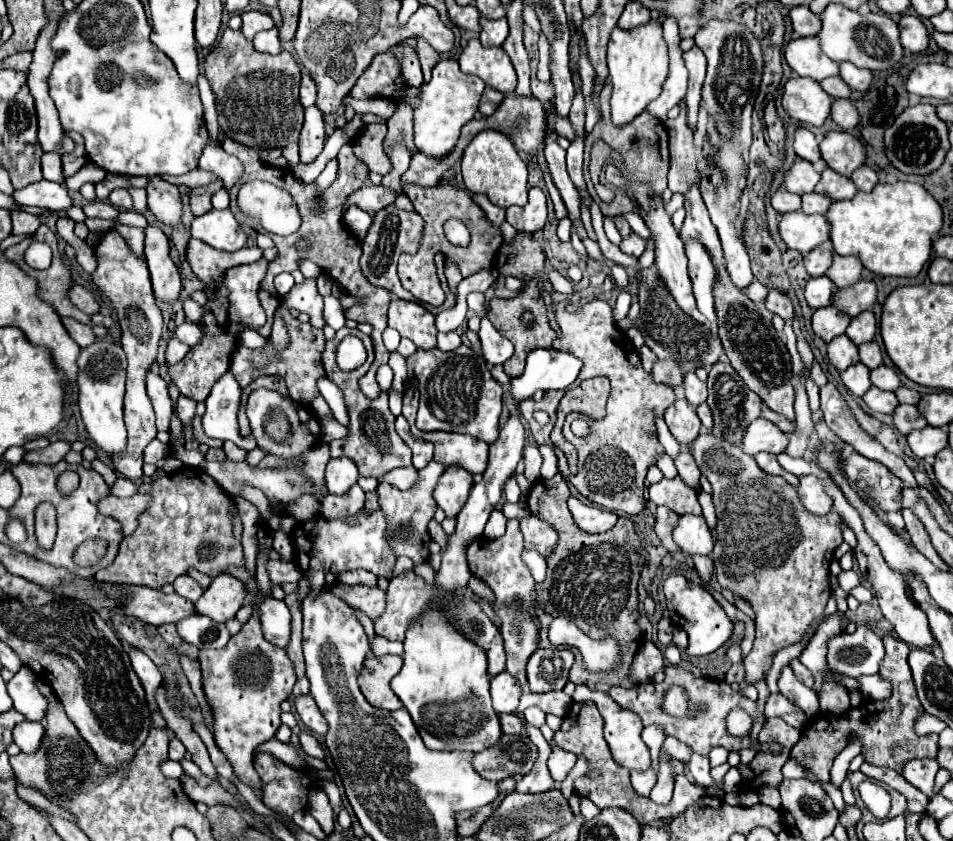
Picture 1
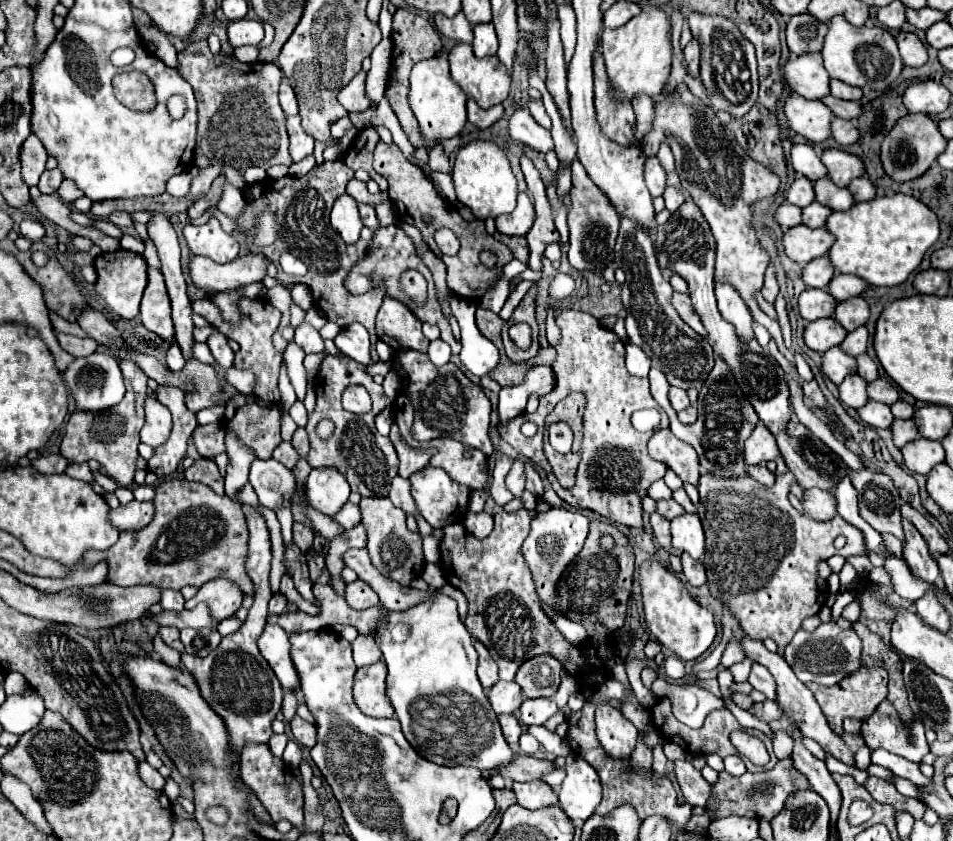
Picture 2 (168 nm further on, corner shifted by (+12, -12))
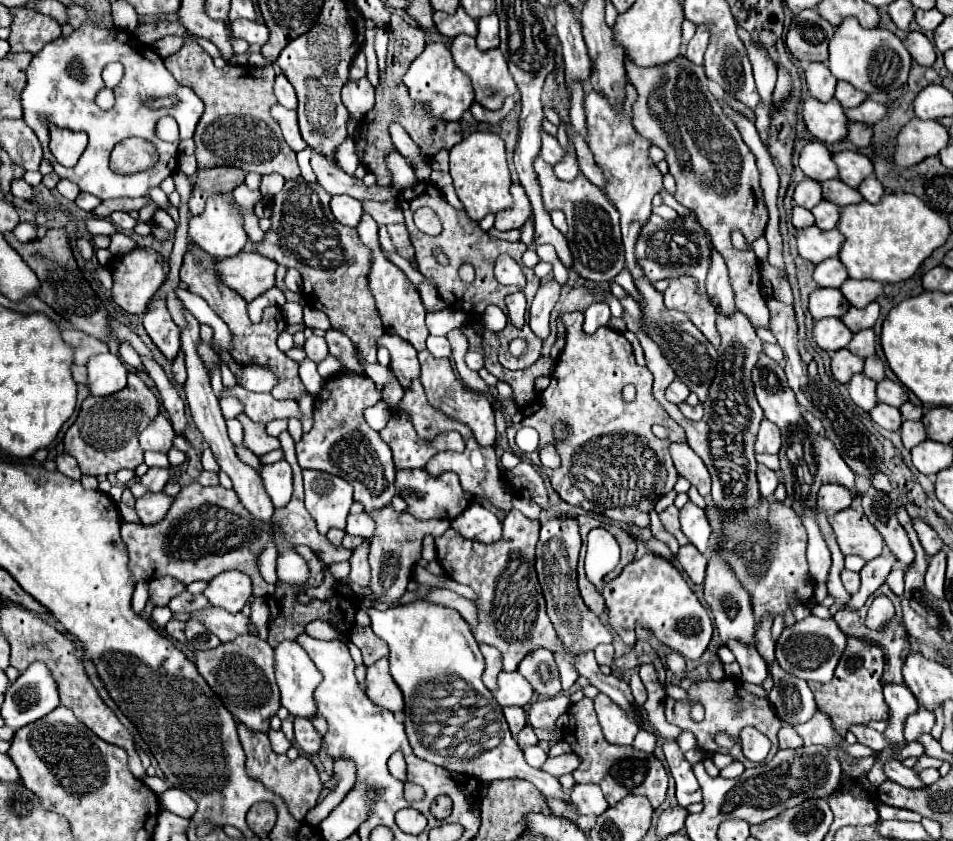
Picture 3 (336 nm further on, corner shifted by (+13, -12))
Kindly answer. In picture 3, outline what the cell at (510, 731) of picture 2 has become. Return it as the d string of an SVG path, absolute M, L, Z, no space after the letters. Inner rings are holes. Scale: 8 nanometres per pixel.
M506 706L504 716L506 716L506 722L510 726L512 736L516 736L526 726L526 712L520 706Z

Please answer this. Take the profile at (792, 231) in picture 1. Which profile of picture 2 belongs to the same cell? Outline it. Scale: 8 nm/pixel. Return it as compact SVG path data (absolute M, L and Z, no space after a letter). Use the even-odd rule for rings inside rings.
M799 224L783 234L783 248L793 262L805 266L811 260L825 256L833 240L833 234L829 234L825 228L807 228Z

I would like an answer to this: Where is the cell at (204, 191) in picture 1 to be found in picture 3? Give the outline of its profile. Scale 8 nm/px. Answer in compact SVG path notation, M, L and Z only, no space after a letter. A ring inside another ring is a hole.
M202 168L194 176L194 190L190 196L190 212L202 214L206 198L214 192L230 192L244 182L246 172L240 168Z

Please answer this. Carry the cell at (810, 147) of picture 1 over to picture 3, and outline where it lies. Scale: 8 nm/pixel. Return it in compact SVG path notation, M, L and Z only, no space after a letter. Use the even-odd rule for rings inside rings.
M816 140L804 146L800 154L800 168L808 178L816 182L838 178L838 166L834 164L830 150L822 142L816 142Z

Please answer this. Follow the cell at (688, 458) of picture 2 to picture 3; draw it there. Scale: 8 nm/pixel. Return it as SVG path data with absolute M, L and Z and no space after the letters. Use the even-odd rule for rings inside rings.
M670 444L670 454L678 474L684 476L692 486L696 486L704 498L708 498L710 474L706 472L706 464L702 464L698 454L688 444Z

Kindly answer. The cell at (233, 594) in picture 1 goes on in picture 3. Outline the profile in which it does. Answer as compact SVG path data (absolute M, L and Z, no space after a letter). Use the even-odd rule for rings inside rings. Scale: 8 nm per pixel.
M222 572L210 580L204 596L212 606L220 606L232 614L240 612L252 598L252 580L244 572Z

